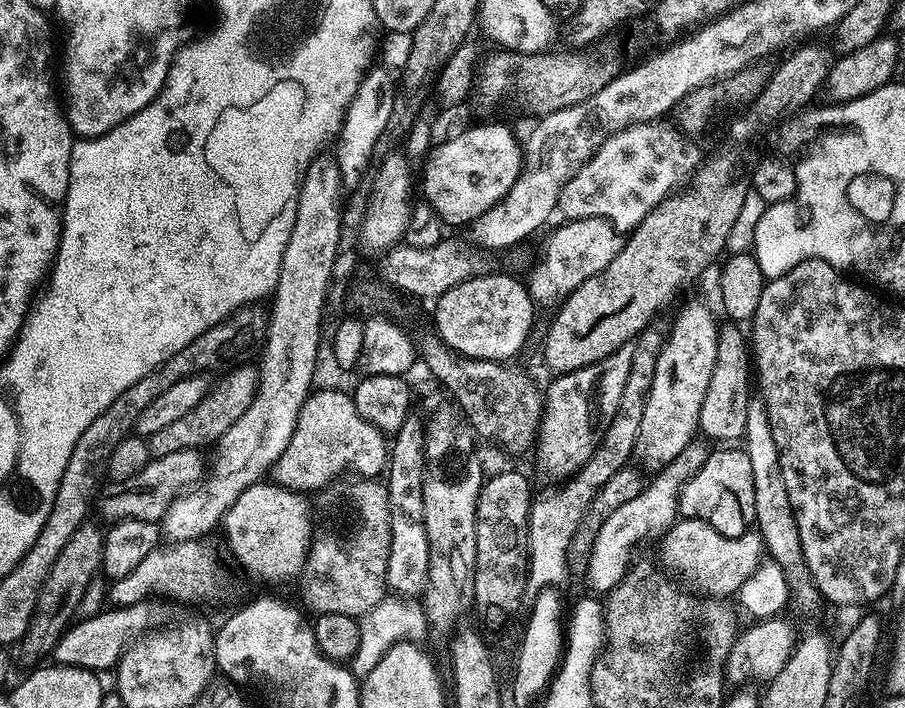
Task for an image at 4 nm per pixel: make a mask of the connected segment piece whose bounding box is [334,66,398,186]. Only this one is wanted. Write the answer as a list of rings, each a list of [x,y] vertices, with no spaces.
[[[373,66],[364,75],[364,81],[358,86],[354,98],[348,103],[348,111],[343,114],[338,128],[338,139],[334,155],[340,167],[340,178],[345,185],[354,186],[366,170],[370,162],[374,142],[382,138],[382,130],[386,130],[386,122],[390,122],[390,110],[394,110],[394,98],[398,84],[394,72],[388,68]]]

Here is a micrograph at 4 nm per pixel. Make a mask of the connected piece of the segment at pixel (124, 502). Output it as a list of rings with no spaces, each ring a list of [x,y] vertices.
[[[195,448],[174,450],[174,454],[166,454],[153,458],[134,478],[126,481],[121,492],[112,492],[104,501],[99,501],[98,512],[108,519],[108,522],[118,520],[155,520],[163,521],[166,510],[180,496],[197,487],[205,479],[204,460]]]

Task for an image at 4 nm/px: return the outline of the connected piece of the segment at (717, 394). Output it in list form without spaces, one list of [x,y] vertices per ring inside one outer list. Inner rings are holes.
[[[732,322],[725,323],[719,329],[718,358],[714,362],[714,375],[710,378],[710,386],[706,389],[706,402],[702,402],[699,431],[709,436],[707,439],[721,440],[724,446],[733,442],[743,441],[746,430],[746,410],[750,393],[748,393],[748,370],[750,360],[746,358],[746,336],[739,332],[737,325]]]

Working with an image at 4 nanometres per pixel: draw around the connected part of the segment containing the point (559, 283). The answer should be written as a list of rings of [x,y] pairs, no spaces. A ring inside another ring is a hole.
[[[596,217],[586,220],[568,220],[561,222],[552,233],[544,240],[540,248],[540,257],[536,265],[528,272],[526,287],[528,295],[532,297],[533,305],[551,309],[559,305],[582,282],[594,278],[620,252],[622,247],[621,235],[613,228],[608,221]]]

